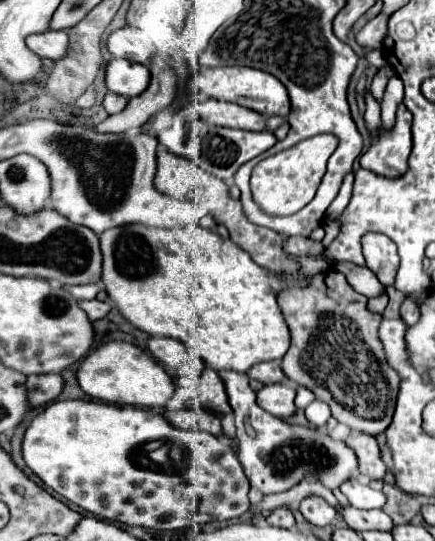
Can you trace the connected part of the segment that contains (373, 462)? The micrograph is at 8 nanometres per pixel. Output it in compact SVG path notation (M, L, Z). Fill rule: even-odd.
M361 433L355 437L347 437L345 443L347 443L347 447L351 447L355 451L361 475L365 475L369 479L383 479L385 477L387 467L381 459L381 449L379 449L377 437Z

